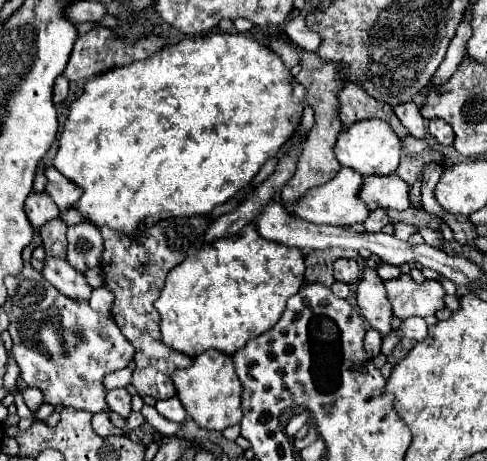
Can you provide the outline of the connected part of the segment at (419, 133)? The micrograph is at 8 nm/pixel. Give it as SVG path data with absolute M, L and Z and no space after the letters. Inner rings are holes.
M403 103L403 105L397 105L393 107L395 115L399 117L399 121L403 123L403 127L417 139L423 139L425 137L425 119L421 117L419 109L415 103Z

